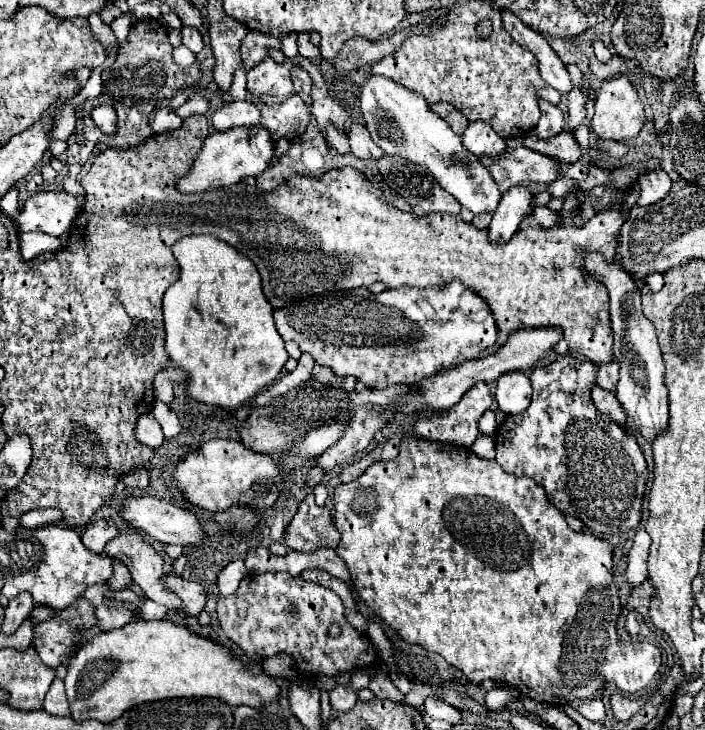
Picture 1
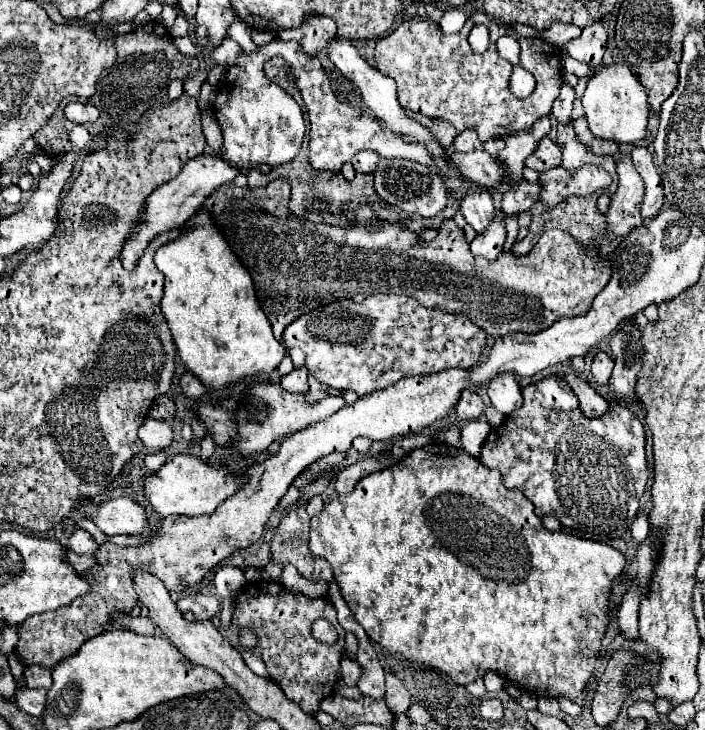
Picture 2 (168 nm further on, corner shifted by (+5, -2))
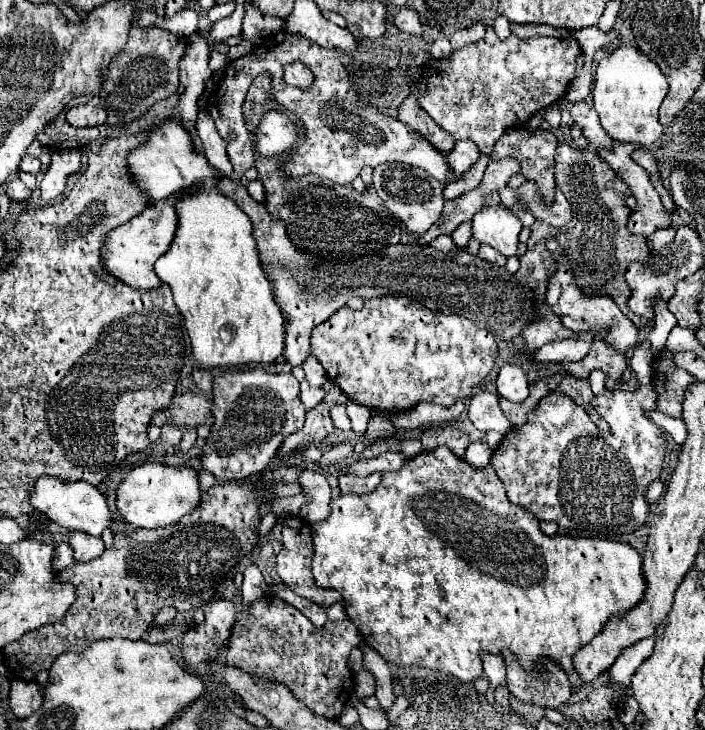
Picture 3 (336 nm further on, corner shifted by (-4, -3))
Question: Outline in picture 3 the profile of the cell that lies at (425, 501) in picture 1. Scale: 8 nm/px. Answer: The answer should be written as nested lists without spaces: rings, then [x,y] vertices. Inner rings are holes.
[[[437,447],[433,451],[419,453],[417,457],[409,459],[399,471],[383,473],[379,487],[369,495],[361,495],[361,497],[341,495],[339,499],[333,499],[329,519],[313,525],[313,543],[315,543],[315,555],[313,555],[315,583],[319,587],[333,587],[343,595],[345,611],[349,619],[359,627],[369,647],[373,647],[383,659],[387,659],[393,665],[437,667],[437,671],[449,671],[463,683],[475,681],[477,677],[483,675],[481,653],[501,655],[503,649],[509,649],[515,653],[525,673],[531,675],[533,679],[545,679],[545,681],[551,679],[551,673],[541,669],[541,661],[543,659],[555,661],[565,671],[571,683],[571,689],[577,691],[583,685],[583,679],[573,667],[573,655],[601,631],[601,627],[611,615],[617,615],[617,613],[623,613],[635,607],[637,601],[641,601],[643,589],[645,589],[645,581],[641,575],[641,555],[631,545],[609,541],[609,539],[545,535],[539,529],[537,517],[529,509],[521,505],[513,505],[507,499],[505,487],[491,465],[485,469],[471,467],[465,459],[457,457],[447,447]]]

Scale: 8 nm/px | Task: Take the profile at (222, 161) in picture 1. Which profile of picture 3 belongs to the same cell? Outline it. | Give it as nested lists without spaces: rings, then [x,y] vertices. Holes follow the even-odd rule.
[[[173,193],[173,195],[169,195],[169,199],[161,199],[159,203],[147,205],[143,209],[143,213],[139,213],[125,225],[113,229],[107,235],[107,241],[103,247],[103,263],[105,263],[107,271],[111,271],[117,279],[121,279],[123,283],[127,283],[131,287],[139,287],[139,289],[159,287],[161,281],[153,271],[153,263],[169,249],[169,245],[175,237],[175,231],[179,225],[177,211],[175,211],[177,201],[179,201],[179,197],[177,197],[177,193]]]

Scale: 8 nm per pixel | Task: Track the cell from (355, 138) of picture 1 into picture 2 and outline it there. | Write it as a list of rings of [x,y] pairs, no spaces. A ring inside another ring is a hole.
[[[362,150],[356,154],[356,158],[352,158],[352,166],[356,172],[362,172],[362,174],[370,174],[376,170],[376,162],[380,158],[374,154],[374,152],[368,152],[368,150]]]

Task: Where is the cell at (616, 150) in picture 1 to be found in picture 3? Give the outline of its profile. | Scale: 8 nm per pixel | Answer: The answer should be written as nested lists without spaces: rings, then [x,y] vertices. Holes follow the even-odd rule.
[[[585,101],[575,103],[571,107],[571,115],[573,115],[573,121],[579,125],[583,135],[587,137],[587,141],[591,145],[595,145],[597,149],[599,147],[607,147],[607,149],[613,147],[613,139],[611,139],[601,126],[599,117],[597,117],[597,111],[593,109],[593,105],[589,105]]]

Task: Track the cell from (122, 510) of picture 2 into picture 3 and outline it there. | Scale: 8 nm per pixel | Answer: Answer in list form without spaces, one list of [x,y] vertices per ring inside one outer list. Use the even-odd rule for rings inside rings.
[[[45,475],[35,483],[35,489],[31,493],[31,505],[33,509],[45,513],[51,521],[59,523],[61,527],[71,531],[85,531],[87,535],[93,535],[93,537],[101,537],[101,533],[105,529],[111,529],[111,523],[113,523],[111,509],[107,505],[105,495],[101,495],[97,487],[81,481],[63,483],[63,481],[57,481],[55,477]]]

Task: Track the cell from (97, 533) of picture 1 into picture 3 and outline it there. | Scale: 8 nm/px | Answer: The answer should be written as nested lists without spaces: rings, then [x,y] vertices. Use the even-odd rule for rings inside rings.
[[[77,531],[71,535],[69,539],[73,551],[75,551],[75,559],[77,561],[91,561],[95,557],[99,557],[105,547],[103,547],[103,541],[99,537],[91,537],[91,535],[85,535],[83,531]]]

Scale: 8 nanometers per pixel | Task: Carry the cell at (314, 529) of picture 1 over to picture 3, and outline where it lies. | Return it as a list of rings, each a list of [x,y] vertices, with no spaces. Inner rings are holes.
[[[291,517],[289,525],[283,527],[283,547],[277,553],[277,573],[283,579],[283,583],[297,595],[311,599],[317,605],[329,607],[337,601],[341,601],[341,593],[335,589],[325,589],[325,587],[317,587],[315,579],[311,575],[311,557],[313,557],[313,535],[311,535],[311,527],[307,521],[299,519],[299,517]]]

